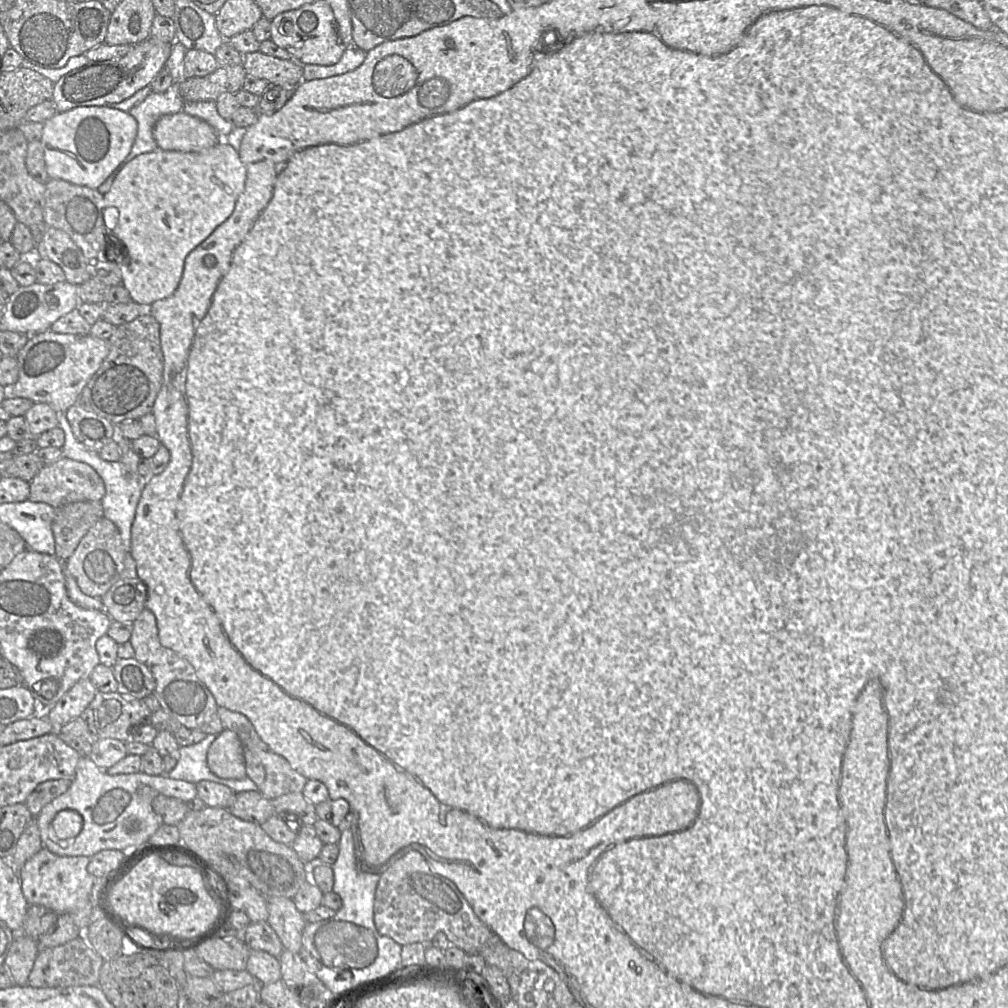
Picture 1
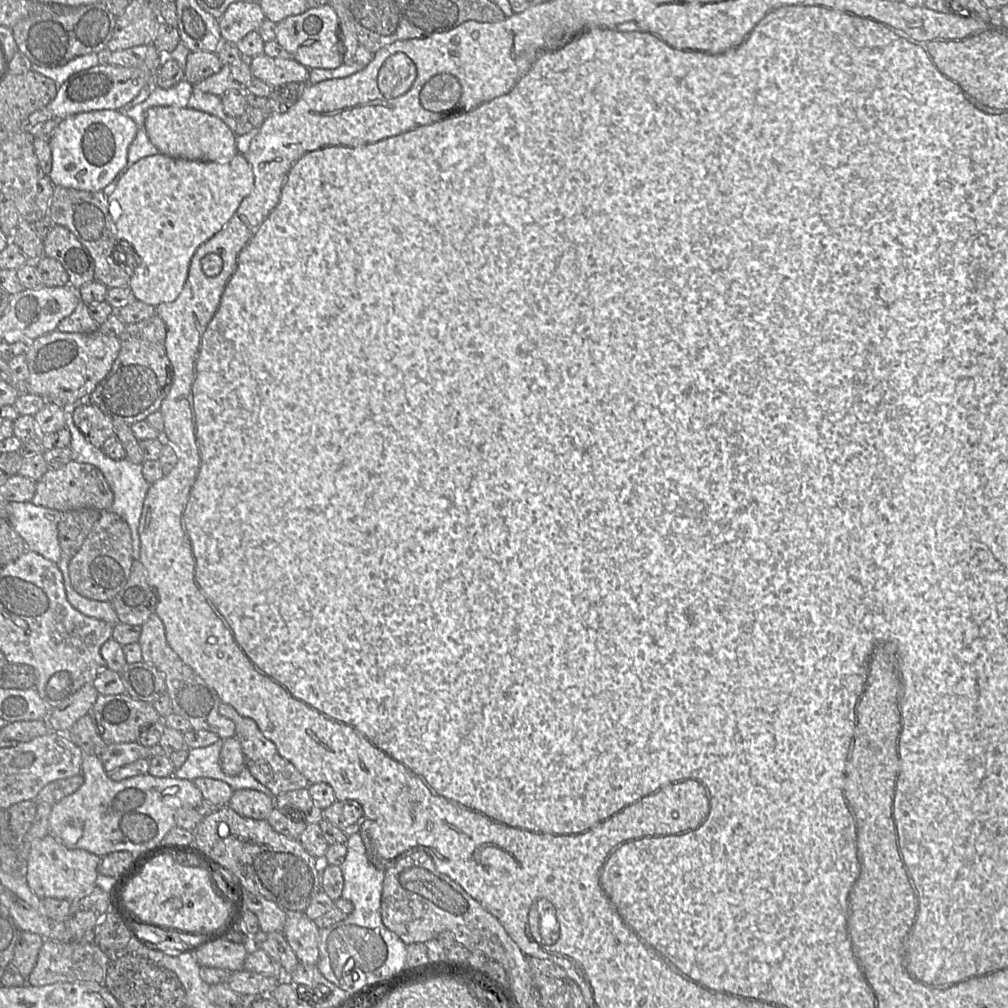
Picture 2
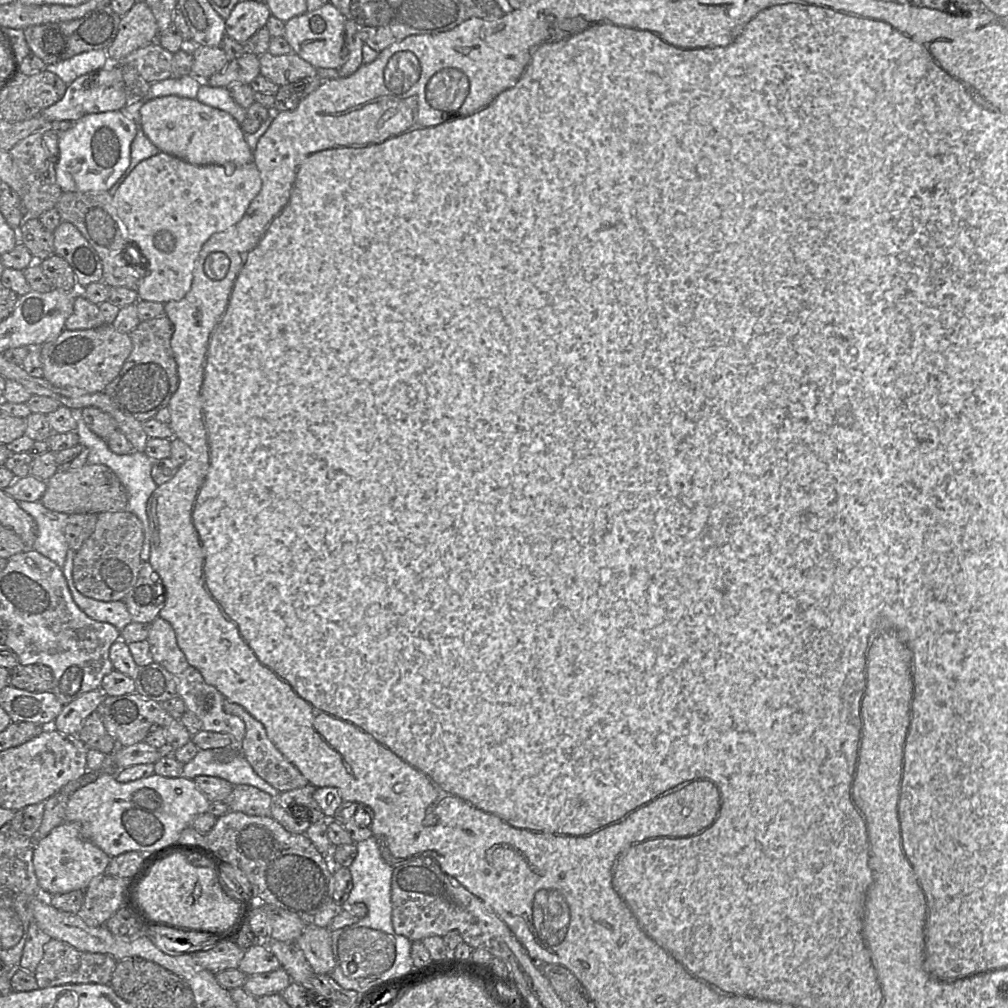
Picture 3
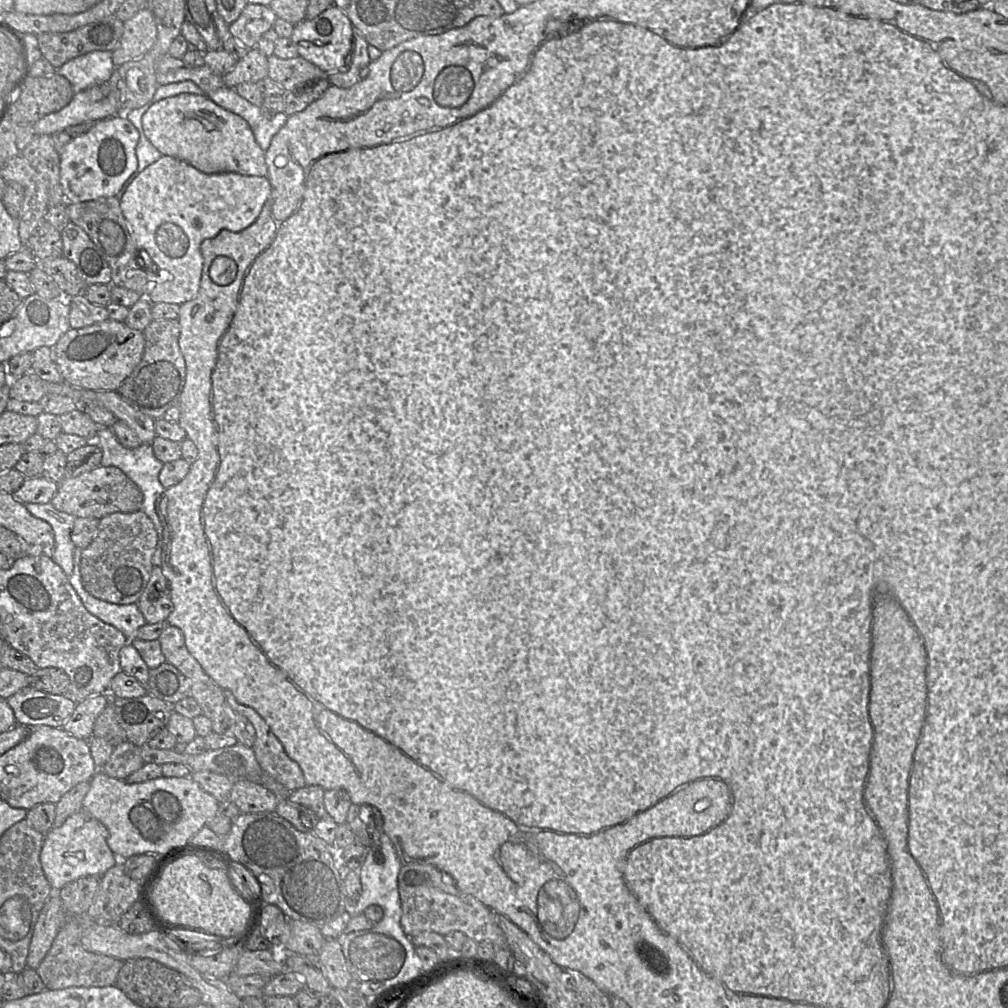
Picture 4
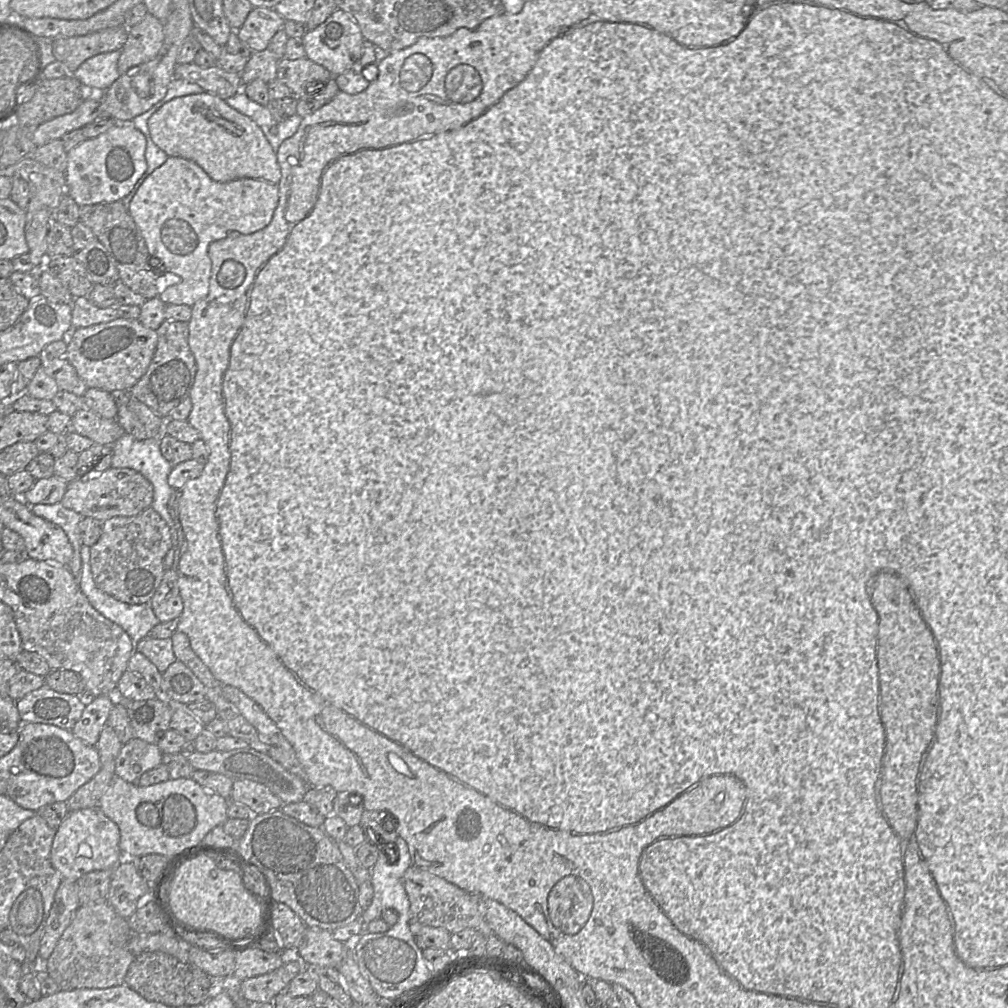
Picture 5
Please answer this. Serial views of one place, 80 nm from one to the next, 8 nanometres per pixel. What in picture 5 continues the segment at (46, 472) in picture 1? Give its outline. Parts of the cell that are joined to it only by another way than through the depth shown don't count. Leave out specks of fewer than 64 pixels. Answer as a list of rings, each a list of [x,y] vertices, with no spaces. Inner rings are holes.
[[[108,468],[96,475],[80,477],[67,485],[62,506],[101,522],[113,517],[132,517],[151,507],[154,489],[149,480],[130,468]]]

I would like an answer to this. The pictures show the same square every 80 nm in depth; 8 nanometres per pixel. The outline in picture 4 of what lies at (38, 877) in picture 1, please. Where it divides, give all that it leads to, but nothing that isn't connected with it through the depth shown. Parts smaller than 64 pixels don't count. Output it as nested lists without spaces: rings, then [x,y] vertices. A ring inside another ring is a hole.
[[[84,810],[70,815],[61,826],[53,826],[45,834],[40,854],[43,872],[53,890],[60,890],[82,877],[103,876],[114,867],[120,859],[109,848],[108,835],[107,828]]]

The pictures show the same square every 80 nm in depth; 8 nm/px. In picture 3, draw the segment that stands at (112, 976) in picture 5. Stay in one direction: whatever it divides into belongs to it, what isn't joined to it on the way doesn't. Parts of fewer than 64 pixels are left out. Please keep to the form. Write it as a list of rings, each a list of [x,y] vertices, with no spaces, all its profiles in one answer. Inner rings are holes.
[[[51,939],[44,946],[43,957],[34,972],[36,982],[40,989],[50,988],[65,984],[103,984],[110,983],[113,971],[117,965],[110,955],[89,953],[77,950],[70,944]]]

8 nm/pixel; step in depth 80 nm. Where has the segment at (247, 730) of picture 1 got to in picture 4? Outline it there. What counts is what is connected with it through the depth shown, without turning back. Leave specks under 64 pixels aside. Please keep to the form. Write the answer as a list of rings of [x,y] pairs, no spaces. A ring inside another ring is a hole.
[[[223,690],[223,693],[231,708],[251,723],[255,731],[251,748],[261,768],[289,791],[305,787],[307,783],[302,769],[287,755],[262,716],[253,708],[241,704],[231,691]]]

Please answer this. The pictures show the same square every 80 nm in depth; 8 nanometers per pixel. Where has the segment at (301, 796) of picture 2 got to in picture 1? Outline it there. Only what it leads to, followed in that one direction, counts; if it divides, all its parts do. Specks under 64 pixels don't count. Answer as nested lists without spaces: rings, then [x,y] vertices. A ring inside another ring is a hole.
[[[291,792],[271,800],[274,814],[295,819],[300,825],[313,825],[318,817],[315,805],[302,792]]]

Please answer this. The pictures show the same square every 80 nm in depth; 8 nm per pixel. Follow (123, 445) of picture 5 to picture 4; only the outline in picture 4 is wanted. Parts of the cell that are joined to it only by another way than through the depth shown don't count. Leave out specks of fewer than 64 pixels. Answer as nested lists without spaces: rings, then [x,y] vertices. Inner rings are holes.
[[[100,427],[96,436],[88,440],[89,444],[95,444],[102,451],[101,466],[114,466],[122,470],[143,493],[143,503],[140,511],[143,511],[153,522],[159,541],[162,535],[162,525],[156,512],[156,500],[165,491],[165,487],[159,481],[159,473],[163,467],[163,462],[158,460],[150,444],[141,444],[139,447],[129,449],[120,444],[111,428]]]

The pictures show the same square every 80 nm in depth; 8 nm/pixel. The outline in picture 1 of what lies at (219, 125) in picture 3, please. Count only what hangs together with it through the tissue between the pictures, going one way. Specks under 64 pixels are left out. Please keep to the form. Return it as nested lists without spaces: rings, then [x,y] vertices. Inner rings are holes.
[[[184,111],[161,116],[153,136],[157,146],[166,151],[199,152],[220,141],[211,125]]]

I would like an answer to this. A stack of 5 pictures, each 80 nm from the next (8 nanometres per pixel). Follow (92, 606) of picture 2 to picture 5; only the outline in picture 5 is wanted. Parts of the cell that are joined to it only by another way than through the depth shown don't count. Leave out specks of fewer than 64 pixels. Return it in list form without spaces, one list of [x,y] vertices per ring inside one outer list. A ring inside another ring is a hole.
[[[82,545],[80,555],[82,567],[78,585],[81,592],[95,610],[126,631],[136,650],[136,644],[160,623],[151,605],[124,603],[99,590],[90,569],[90,547]]]

